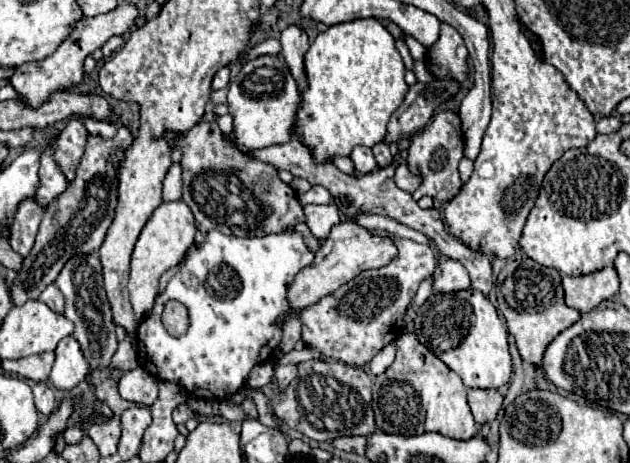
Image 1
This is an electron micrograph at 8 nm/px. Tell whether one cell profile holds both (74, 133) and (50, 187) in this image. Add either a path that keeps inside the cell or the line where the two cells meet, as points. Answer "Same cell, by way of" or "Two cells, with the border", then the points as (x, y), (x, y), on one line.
Two cells, with the border (55, 143), (54, 157), (56, 158), (56, 163), (58, 163), (60, 169), (62, 169), (64, 175), (66, 176), (66, 179), (69, 182)

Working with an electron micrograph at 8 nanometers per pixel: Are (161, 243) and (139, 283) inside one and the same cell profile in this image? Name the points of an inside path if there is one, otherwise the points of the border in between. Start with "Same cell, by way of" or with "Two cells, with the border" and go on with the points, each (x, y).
Same cell, by way of (149, 264)

